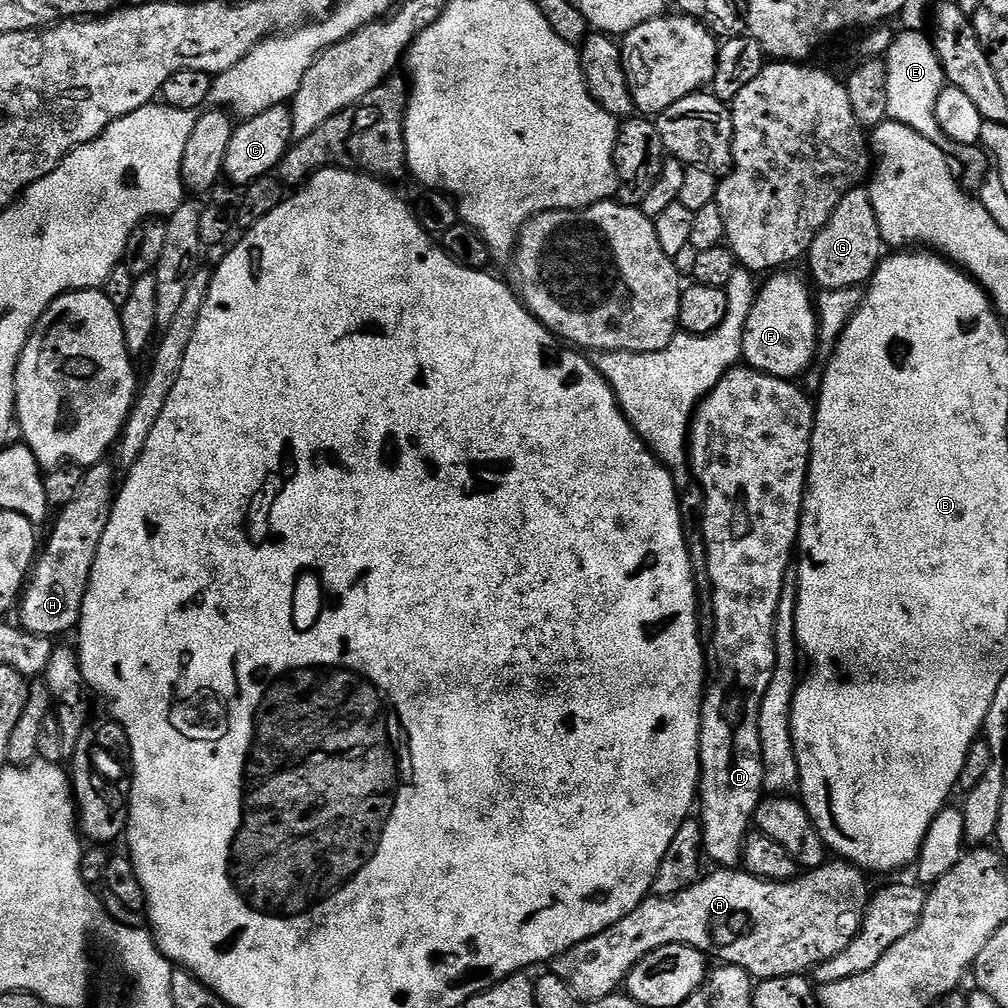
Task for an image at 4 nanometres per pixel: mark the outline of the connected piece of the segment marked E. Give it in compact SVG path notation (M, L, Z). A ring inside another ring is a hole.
M909 30L901 31L901 33L901 36L897 35L893 39L886 53L888 66L886 70L886 110L888 111L888 119L902 122L906 126L910 126L910 130L918 130L918 134L922 134L924 138L930 138L937 142L943 141L945 135L942 126L938 122L938 114L936 113L938 98L946 87L940 59L936 49L932 46L931 39L927 35L924 35L921 31Z

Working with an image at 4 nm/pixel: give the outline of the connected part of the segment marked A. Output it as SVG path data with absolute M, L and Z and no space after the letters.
M833 859L787 882L763 880L736 868L717 867L712 871L716 872L709 876L707 873L695 884L673 896L650 894L638 907L630 910L626 918L602 930L602 934L594 934L594 938L578 942L578 946L556 957L551 961L550 971L562 978L562 982L566 982L566 986L570 986L570 990L574 990L574 994L581 1000L591 1002L621 991L630 970L634 970L634 966L638 966L646 954L654 954L654 950L662 950L662 946L681 944L696 948L709 957L717 956L720 964L738 966L746 970L753 981L759 982L783 976L799 976L815 969L818 964L825 964L846 946L850 946L852 939L864 926L866 905L870 900L869 877L864 869L843 859Z

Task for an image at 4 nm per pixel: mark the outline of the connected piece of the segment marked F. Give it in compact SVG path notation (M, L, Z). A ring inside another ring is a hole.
M780 270L769 275L768 280L763 281L762 287L757 291L756 301L750 310L750 318L746 318L746 330L742 334L742 350L740 355L743 363L749 368L758 370L767 376L795 381L812 364L812 359L818 353L820 343L820 322L818 308L814 303L814 292L806 283L803 275L795 276L792 270Z

